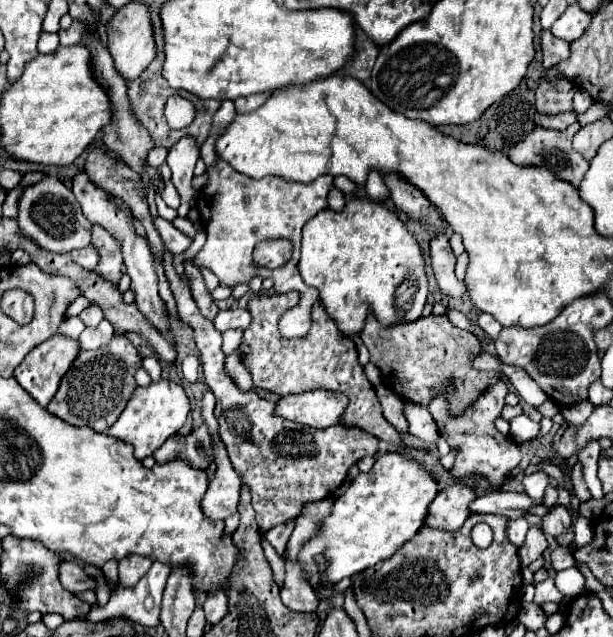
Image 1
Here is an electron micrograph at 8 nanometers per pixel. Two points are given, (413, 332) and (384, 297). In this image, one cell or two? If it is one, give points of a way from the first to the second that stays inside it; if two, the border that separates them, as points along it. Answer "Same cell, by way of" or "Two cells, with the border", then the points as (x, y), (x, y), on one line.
Two cells, with the border (359, 334), (363, 330), (364, 322), (369, 317), (377, 318), (380, 326), (383, 327), (398, 326), (401, 323), (412, 323), (422, 317)

